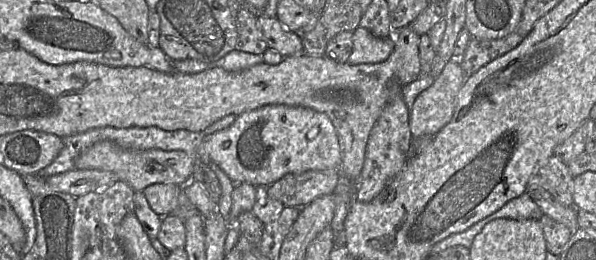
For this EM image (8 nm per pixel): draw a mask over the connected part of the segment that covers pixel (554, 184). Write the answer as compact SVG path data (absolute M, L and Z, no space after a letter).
M552 155L529 179L527 190L541 187L560 204L571 207L573 201L573 179L567 164Z

